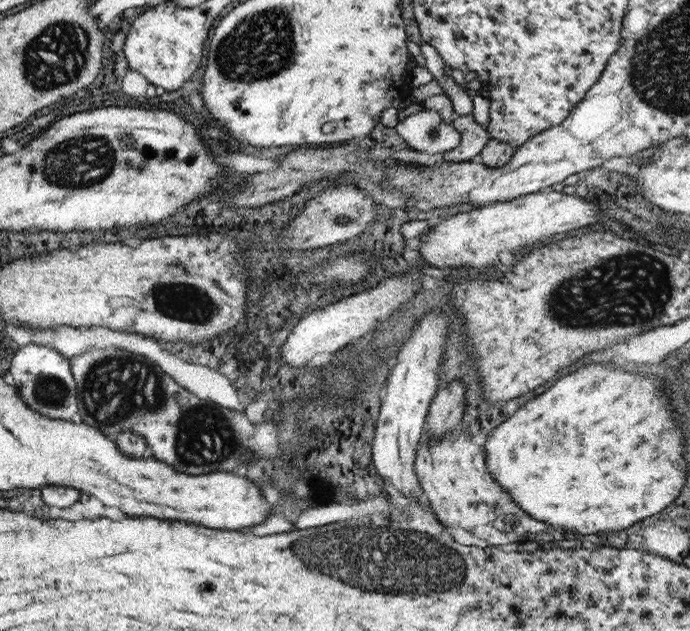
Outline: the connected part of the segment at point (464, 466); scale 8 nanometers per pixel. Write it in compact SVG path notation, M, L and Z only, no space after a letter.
M467 432L457 436L447 433L441 440L427 440L420 436L414 455L414 474L429 499L433 514L446 526L463 528L496 546L523 542L543 532L547 524L531 520L513 504L511 496L505 494L485 470L486 458L482 447L470 440Z

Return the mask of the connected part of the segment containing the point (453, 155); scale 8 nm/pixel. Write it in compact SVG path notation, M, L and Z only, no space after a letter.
M470 114L453 117L450 122L455 130L458 130L459 144L442 154L446 162L465 162L479 154L489 139L485 126L474 121Z

